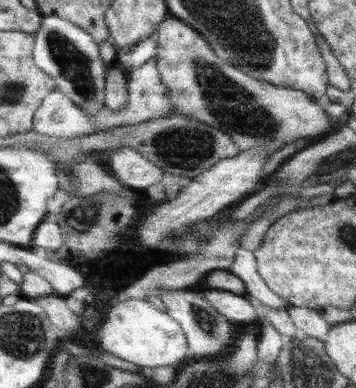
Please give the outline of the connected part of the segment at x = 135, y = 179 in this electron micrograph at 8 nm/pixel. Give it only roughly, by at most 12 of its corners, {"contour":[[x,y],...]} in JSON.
{"contour":[[132,148],[112,150],[114,177],[135,190],[160,184],[165,171]]}

